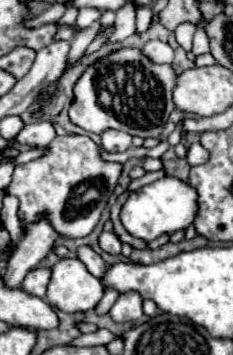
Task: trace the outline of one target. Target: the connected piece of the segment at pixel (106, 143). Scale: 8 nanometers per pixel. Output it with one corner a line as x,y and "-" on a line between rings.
109,129
101,135
101,147
105,151
125,151
127,147
131,147
131,135
123,133
123,131

